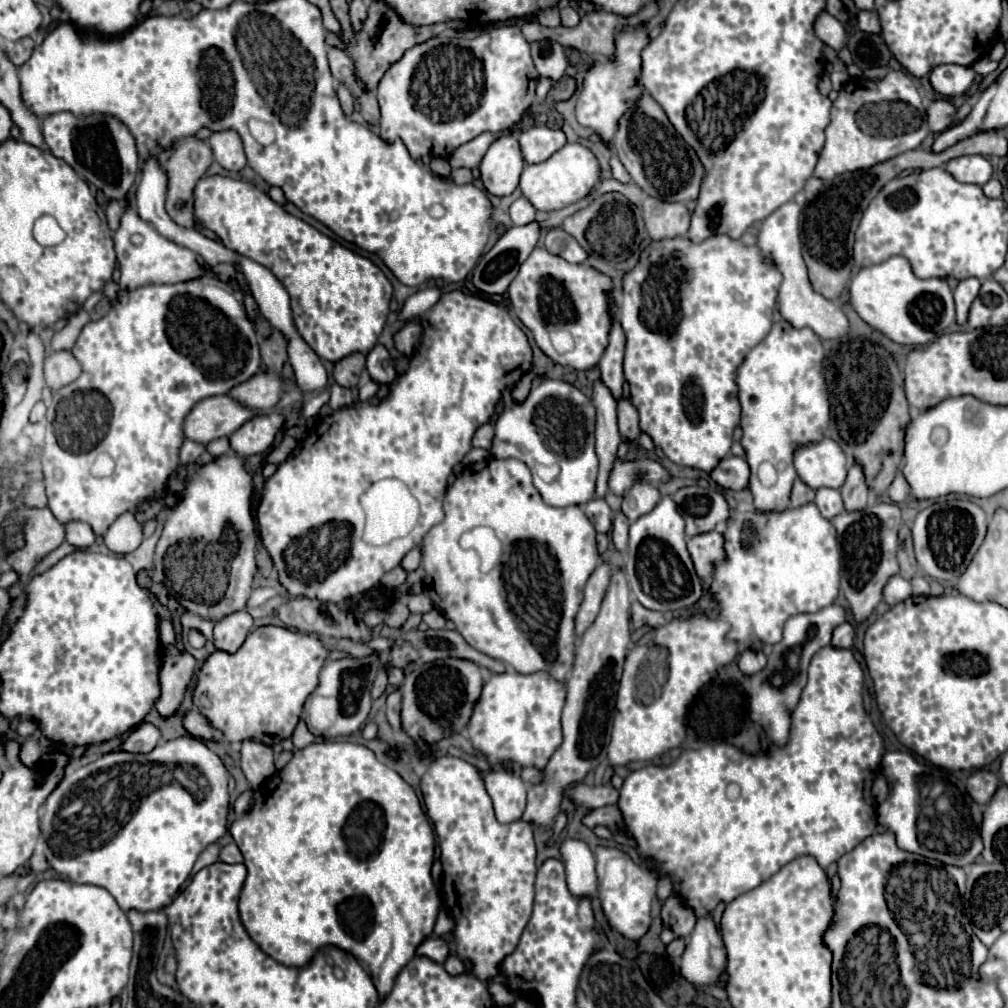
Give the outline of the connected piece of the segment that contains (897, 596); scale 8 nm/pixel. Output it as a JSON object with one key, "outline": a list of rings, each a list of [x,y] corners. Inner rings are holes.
{"outline":[[[900,575],[890,577],[888,585],[884,587],[884,601],[888,605],[896,605],[896,603],[908,599],[910,595],[912,595],[912,585],[910,585],[910,581],[902,579]]]}

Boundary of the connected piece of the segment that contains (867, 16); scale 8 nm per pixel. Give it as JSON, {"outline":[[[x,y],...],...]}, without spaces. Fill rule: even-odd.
{"outline":[[[860,11],[858,13],[858,27],[864,33],[880,33],[882,25],[880,25],[878,13],[876,11]]]}

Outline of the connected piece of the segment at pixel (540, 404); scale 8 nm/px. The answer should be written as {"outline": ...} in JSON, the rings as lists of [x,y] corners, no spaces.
{"outline":[[[544,379],[540,385],[532,387],[526,401],[514,403],[498,415],[494,423],[490,455],[494,459],[516,457],[528,467],[534,467],[534,463],[558,465],[560,475],[552,483],[534,477],[534,485],[540,491],[542,499],[554,507],[586,505],[590,499],[594,499],[594,483],[598,473],[594,429],[596,409],[592,401],[566,381]]]}

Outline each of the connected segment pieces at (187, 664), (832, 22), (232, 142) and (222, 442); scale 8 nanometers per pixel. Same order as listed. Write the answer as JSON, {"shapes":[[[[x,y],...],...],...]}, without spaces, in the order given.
{"shapes":[[[[176,653],[176,655],[164,657],[162,671],[160,671],[162,695],[160,695],[160,701],[156,701],[156,711],[162,717],[170,717],[178,711],[184,699],[184,693],[190,685],[194,667],[196,667],[196,659],[188,653]]],[[[826,11],[818,15],[818,19],[814,23],[814,31],[816,31],[818,39],[822,39],[828,47],[832,47],[836,51],[846,47],[846,43],[848,43],[848,33],[846,33],[844,25],[838,19],[834,19],[832,15],[828,15]]],[[[216,131],[208,139],[214,159],[228,171],[240,171],[246,165],[246,155],[242,149],[242,139],[236,131]]],[[[220,437],[220,439],[216,439],[216,441],[210,441],[210,443],[206,445],[206,449],[208,449],[208,453],[216,459],[216,457],[226,455],[226,453],[230,451],[230,445],[228,445],[228,439],[226,439],[226,437]]]]}

